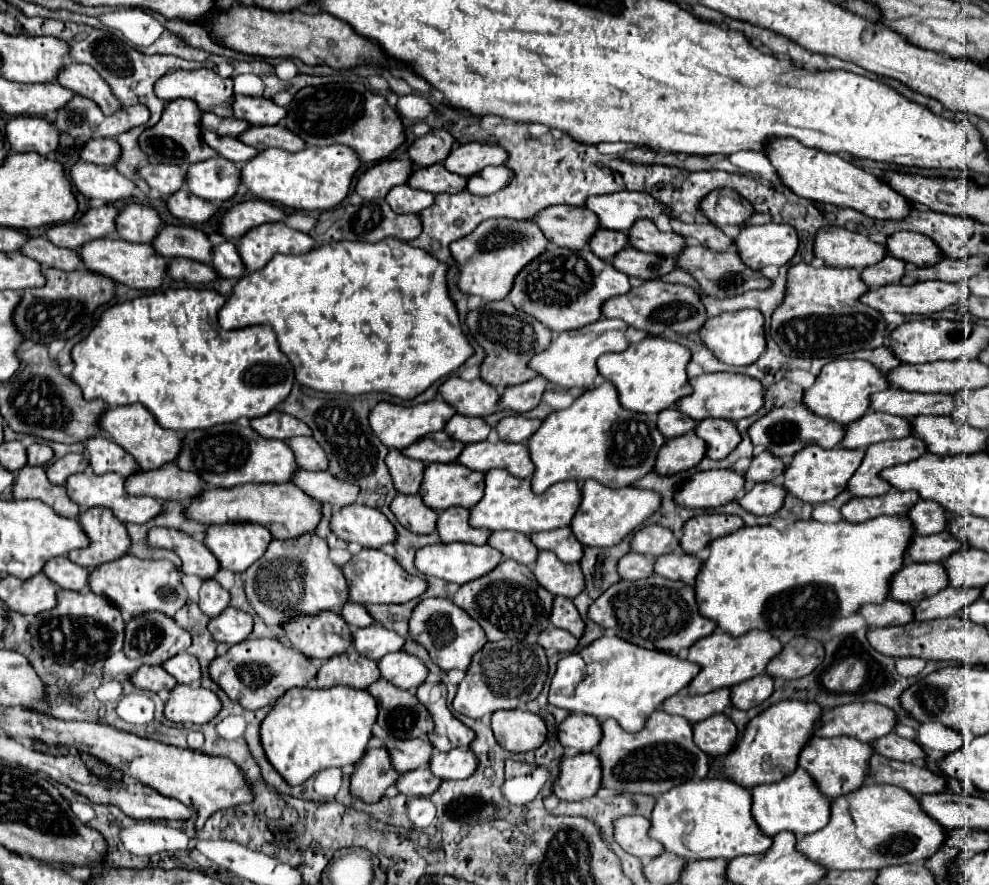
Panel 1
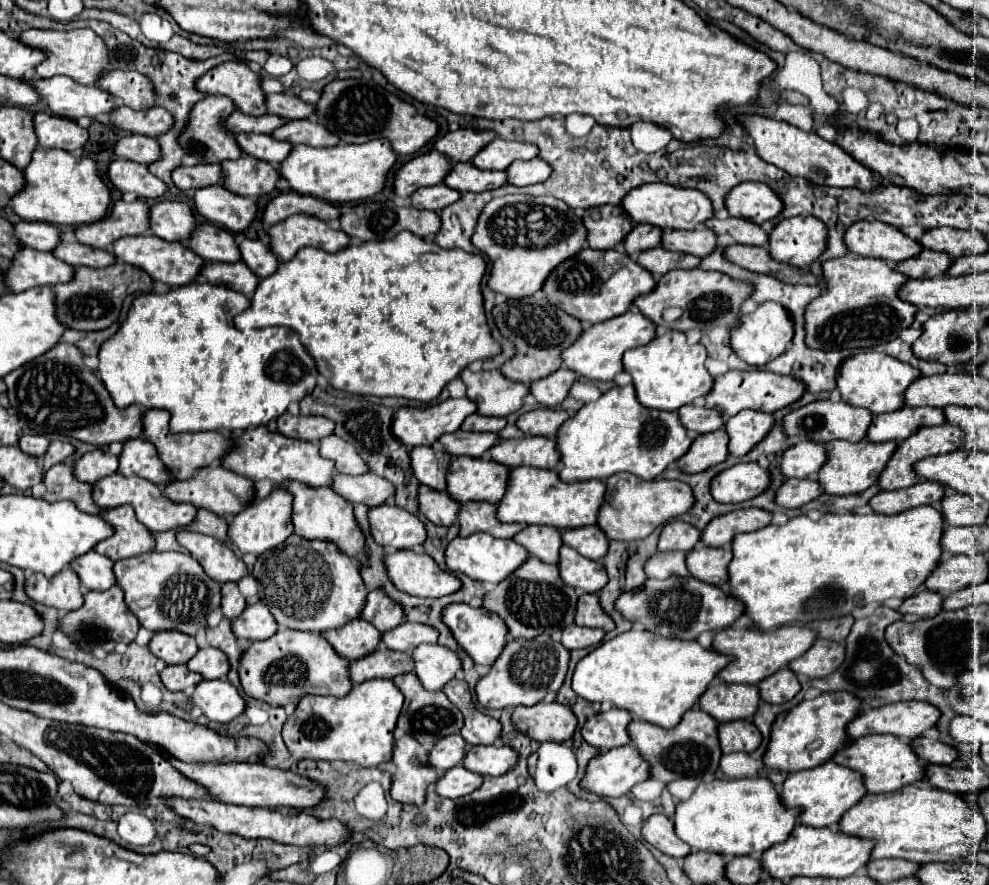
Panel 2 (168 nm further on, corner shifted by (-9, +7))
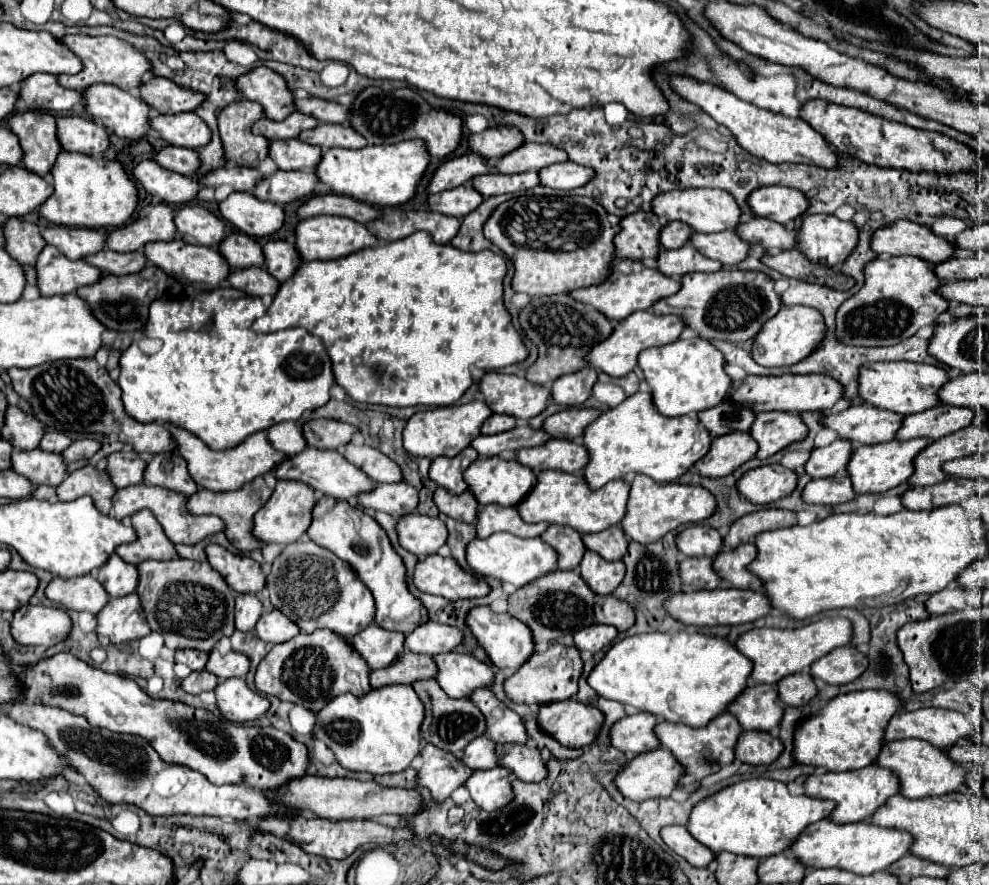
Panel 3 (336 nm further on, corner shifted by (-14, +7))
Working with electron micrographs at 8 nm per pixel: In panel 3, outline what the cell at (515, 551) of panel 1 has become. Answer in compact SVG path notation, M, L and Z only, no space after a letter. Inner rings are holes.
M548 526L548 530L544 534L540 534L540 538L542 538L542 542L546 542L548 546L554 546L554 550L558 550L558 568L562 568L562 570L576 568L586 550L580 534L568 526Z

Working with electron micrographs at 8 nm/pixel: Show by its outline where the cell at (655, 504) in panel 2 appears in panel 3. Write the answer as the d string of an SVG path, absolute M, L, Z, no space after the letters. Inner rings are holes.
M636 474L636 478L630 484L626 516L622 518L620 526L630 540L650 544L682 524L700 522L708 518L712 512L714 512L714 496L706 492L702 486L690 486L690 484L678 484L678 482L658 484L648 476Z

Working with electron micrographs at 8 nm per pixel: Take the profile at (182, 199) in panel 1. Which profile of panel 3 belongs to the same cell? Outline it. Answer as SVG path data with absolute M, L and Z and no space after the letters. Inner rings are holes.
M232 192L218 206L226 222L230 222L236 230L256 238L274 234L284 222L284 210L280 204L262 202L250 192Z

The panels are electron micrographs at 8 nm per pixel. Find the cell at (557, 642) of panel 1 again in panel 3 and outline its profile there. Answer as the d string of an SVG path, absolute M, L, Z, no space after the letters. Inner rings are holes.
M592 624L592 626L586 626L574 634L574 644L580 652L588 650L594 654L594 652L602 650L604 646L608 646L616 638L616 634L618 634L618 630L614 626Z

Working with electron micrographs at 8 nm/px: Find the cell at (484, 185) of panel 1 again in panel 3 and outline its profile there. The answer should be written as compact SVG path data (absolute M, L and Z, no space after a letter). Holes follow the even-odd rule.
M566 160L566 162L542 168L538 172L538 176L540 176L542 186L558 188L558 190L572 190L578 186L584 186L594 176L594 172L586 166L578 166L570 160Z

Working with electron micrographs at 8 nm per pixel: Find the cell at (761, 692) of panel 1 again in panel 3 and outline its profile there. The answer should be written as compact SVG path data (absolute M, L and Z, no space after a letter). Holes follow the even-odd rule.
M798 672L794 676L786 676L776 686L778 686L778 698L786 706L802 706L810 698L816 696L816 686L808 672Z

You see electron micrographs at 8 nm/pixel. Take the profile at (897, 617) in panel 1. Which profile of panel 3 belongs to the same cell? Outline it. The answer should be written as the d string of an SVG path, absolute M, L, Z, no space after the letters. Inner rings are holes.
M944 588L936 594L932 594L924 606L930 614L950 614L954 610L964 610L968 608L968 590L964 588Z

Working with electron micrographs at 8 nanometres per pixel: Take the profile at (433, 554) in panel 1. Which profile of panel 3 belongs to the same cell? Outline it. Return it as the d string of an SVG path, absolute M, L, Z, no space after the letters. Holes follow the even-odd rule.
M498 532L488 538L474 538L466 546L466 562L480 576L492 576L502 584L512 584L516 588L540 578L542 574L556 568L556 552L544 546L540 538L518 538L514 534Z

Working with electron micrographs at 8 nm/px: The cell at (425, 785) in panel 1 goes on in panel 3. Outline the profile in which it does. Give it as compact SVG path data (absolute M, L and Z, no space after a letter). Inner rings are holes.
M490 768L474 770L464 782L470 792L470 798L484 810L498 810L510 802L510 770Z

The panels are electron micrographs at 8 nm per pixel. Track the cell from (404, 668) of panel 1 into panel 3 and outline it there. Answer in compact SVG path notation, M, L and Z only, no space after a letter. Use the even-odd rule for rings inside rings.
M448 652L432 658L438 666L436 682L450 698L466 698L470 690L478 686L490 686L494 680L492 670L472 654Z

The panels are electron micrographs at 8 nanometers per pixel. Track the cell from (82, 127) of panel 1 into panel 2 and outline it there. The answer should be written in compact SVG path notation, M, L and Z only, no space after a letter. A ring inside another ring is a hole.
M119 106L113 114L109 114L109 122L133 134L145 134L153 138L165 134L175 124L173 116L161 106L155 106L145 112L135 112L127 106Z

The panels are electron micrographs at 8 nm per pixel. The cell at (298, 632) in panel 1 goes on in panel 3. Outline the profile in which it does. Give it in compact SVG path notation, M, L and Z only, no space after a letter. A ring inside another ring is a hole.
M376 624L366 626L350 640L352 648L366 660L370 670L390 666L390 662L394 662L404 650L402 642L404 642L404 636L400 632L382 630Z

